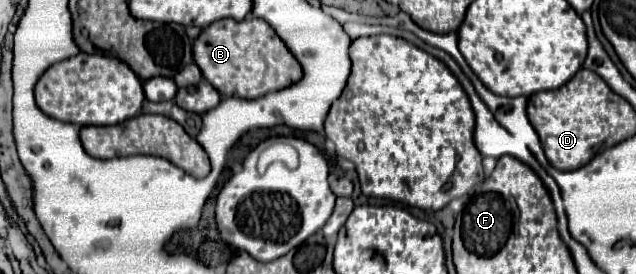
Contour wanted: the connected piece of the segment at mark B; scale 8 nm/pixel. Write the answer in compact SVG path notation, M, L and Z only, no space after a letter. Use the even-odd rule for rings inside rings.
M256 17L244 21L220 19L210 23L194 39L192 57L202 75L226 97L236 95L242 99L256 99L302 79L302 67L284 41L264 19Z

